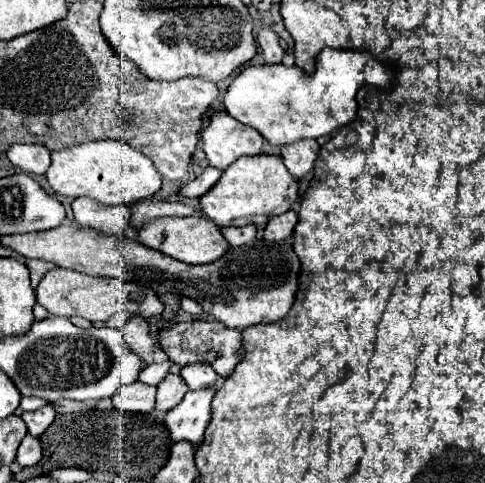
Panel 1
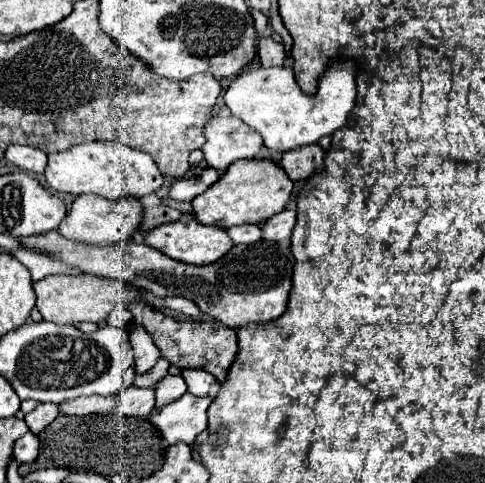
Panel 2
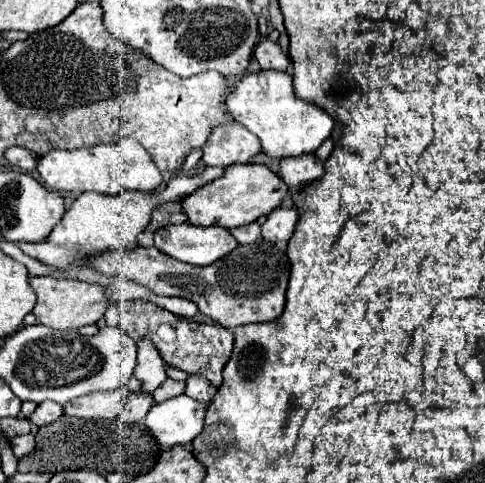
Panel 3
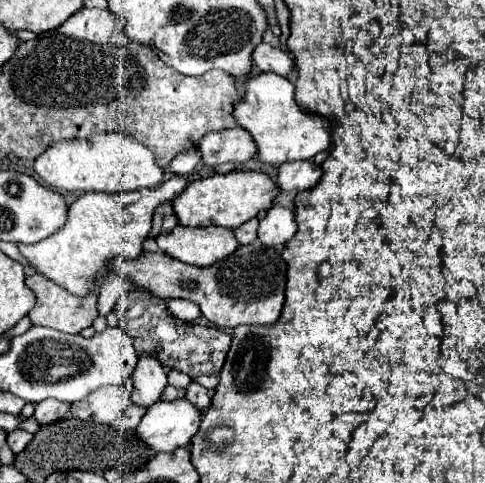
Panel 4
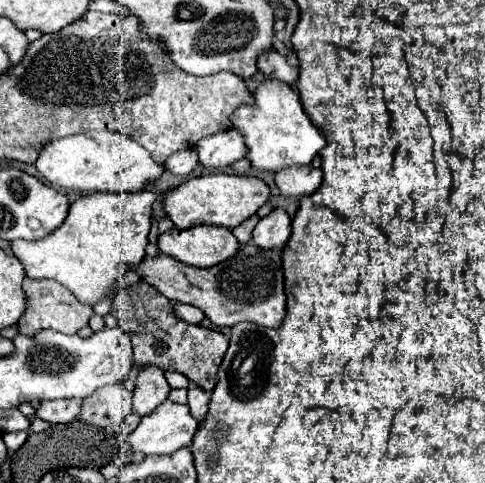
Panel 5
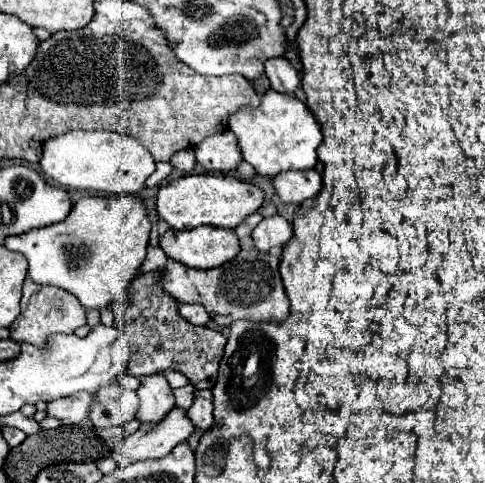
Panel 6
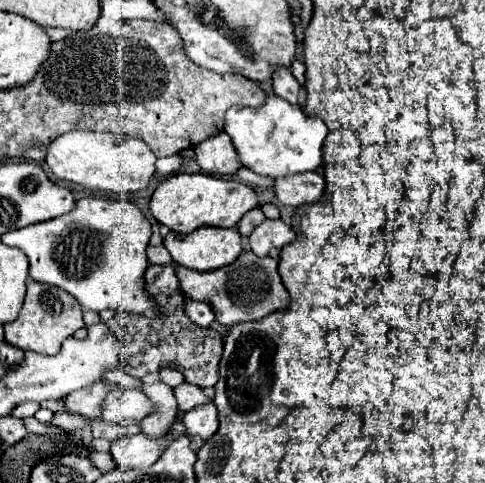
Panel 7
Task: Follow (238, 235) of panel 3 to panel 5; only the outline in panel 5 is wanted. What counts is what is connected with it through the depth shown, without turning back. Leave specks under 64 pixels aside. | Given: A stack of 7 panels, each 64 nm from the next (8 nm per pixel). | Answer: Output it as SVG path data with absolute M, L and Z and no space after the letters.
M254 214L254 216L250 216L248 220L244 220L238 228L234 228L234 236L238 238L240 244L246 244L246 242L252 238L252 230L254 230L256 224L258 224L258 216Z

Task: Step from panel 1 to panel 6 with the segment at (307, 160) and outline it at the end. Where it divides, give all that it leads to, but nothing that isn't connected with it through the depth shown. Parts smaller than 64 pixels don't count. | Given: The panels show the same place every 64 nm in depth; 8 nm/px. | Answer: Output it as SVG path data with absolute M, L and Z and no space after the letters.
M288 170L274 176L274 188L284 202L300 204L308 198L314 198L322 188L322 176L310 170Z

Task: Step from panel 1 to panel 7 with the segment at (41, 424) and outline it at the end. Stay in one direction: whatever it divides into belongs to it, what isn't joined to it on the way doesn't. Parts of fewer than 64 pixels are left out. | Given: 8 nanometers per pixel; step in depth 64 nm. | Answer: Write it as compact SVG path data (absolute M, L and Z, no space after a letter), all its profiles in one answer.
M100 382L100 384L92 384L92 388L84 388L84 390L76 390L72 394L68 394L62 402L64 402L64 412L74 414L74 416L86 416L86 418L98 418L100 416L100 404L104 400L104 396L108 394L108 384Z

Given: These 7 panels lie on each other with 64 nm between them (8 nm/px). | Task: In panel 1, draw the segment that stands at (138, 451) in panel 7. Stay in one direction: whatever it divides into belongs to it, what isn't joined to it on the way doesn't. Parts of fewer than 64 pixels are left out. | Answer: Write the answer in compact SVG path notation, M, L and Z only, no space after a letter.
M214 386L190 390L186 392L186 396L176 408L164 414L164 424L168 426L170 438L174 442L178 440L188 440L192 444L204 442L204 430L210 418L210 412L208 412L210 400L214 394L216 394Z

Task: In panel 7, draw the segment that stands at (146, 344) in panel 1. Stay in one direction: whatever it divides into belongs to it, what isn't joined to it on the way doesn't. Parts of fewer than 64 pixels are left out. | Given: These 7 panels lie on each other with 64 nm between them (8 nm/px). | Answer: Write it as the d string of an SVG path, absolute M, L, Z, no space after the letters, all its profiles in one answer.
M152 382L152 384L144 384L142 392L148 396L148 400L152 402L152 412L144 416L144 420L140 422L142 432L156 438L162 436L168 430L168 424L172 424L172 420L178 414L178 406L176 406L176 398L172 388L168 388L164 382Z

